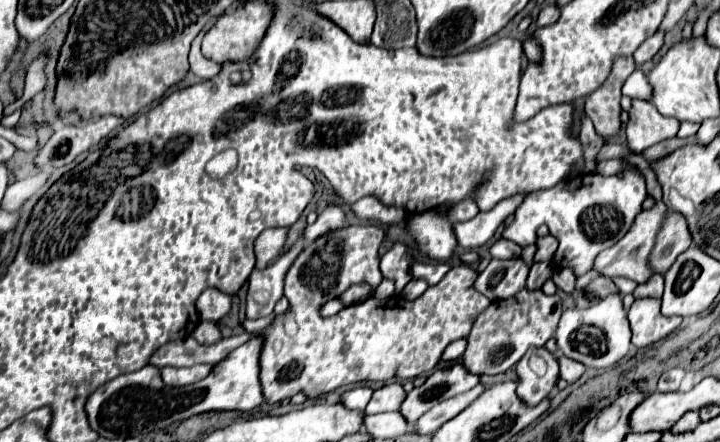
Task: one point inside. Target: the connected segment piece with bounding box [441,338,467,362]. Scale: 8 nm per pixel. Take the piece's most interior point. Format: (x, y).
(456, 349)

